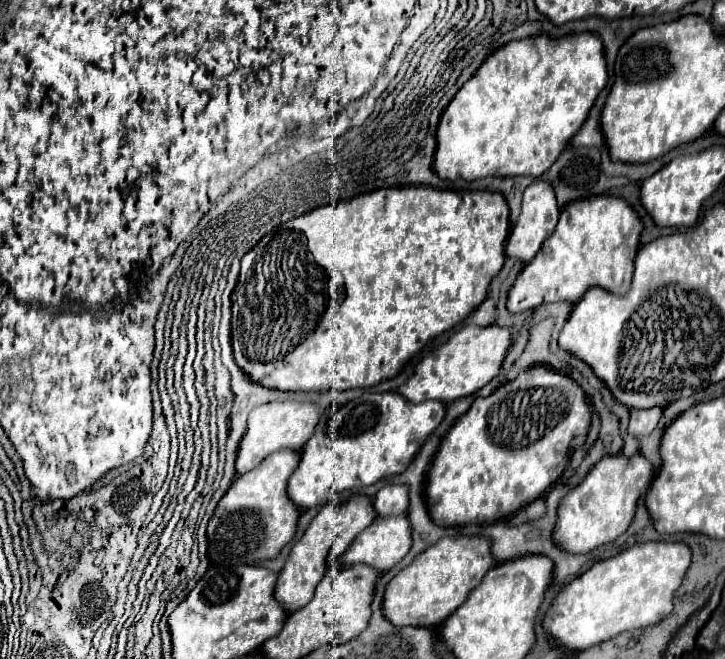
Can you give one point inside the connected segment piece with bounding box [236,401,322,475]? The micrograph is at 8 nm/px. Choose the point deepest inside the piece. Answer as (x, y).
(273, 426)

